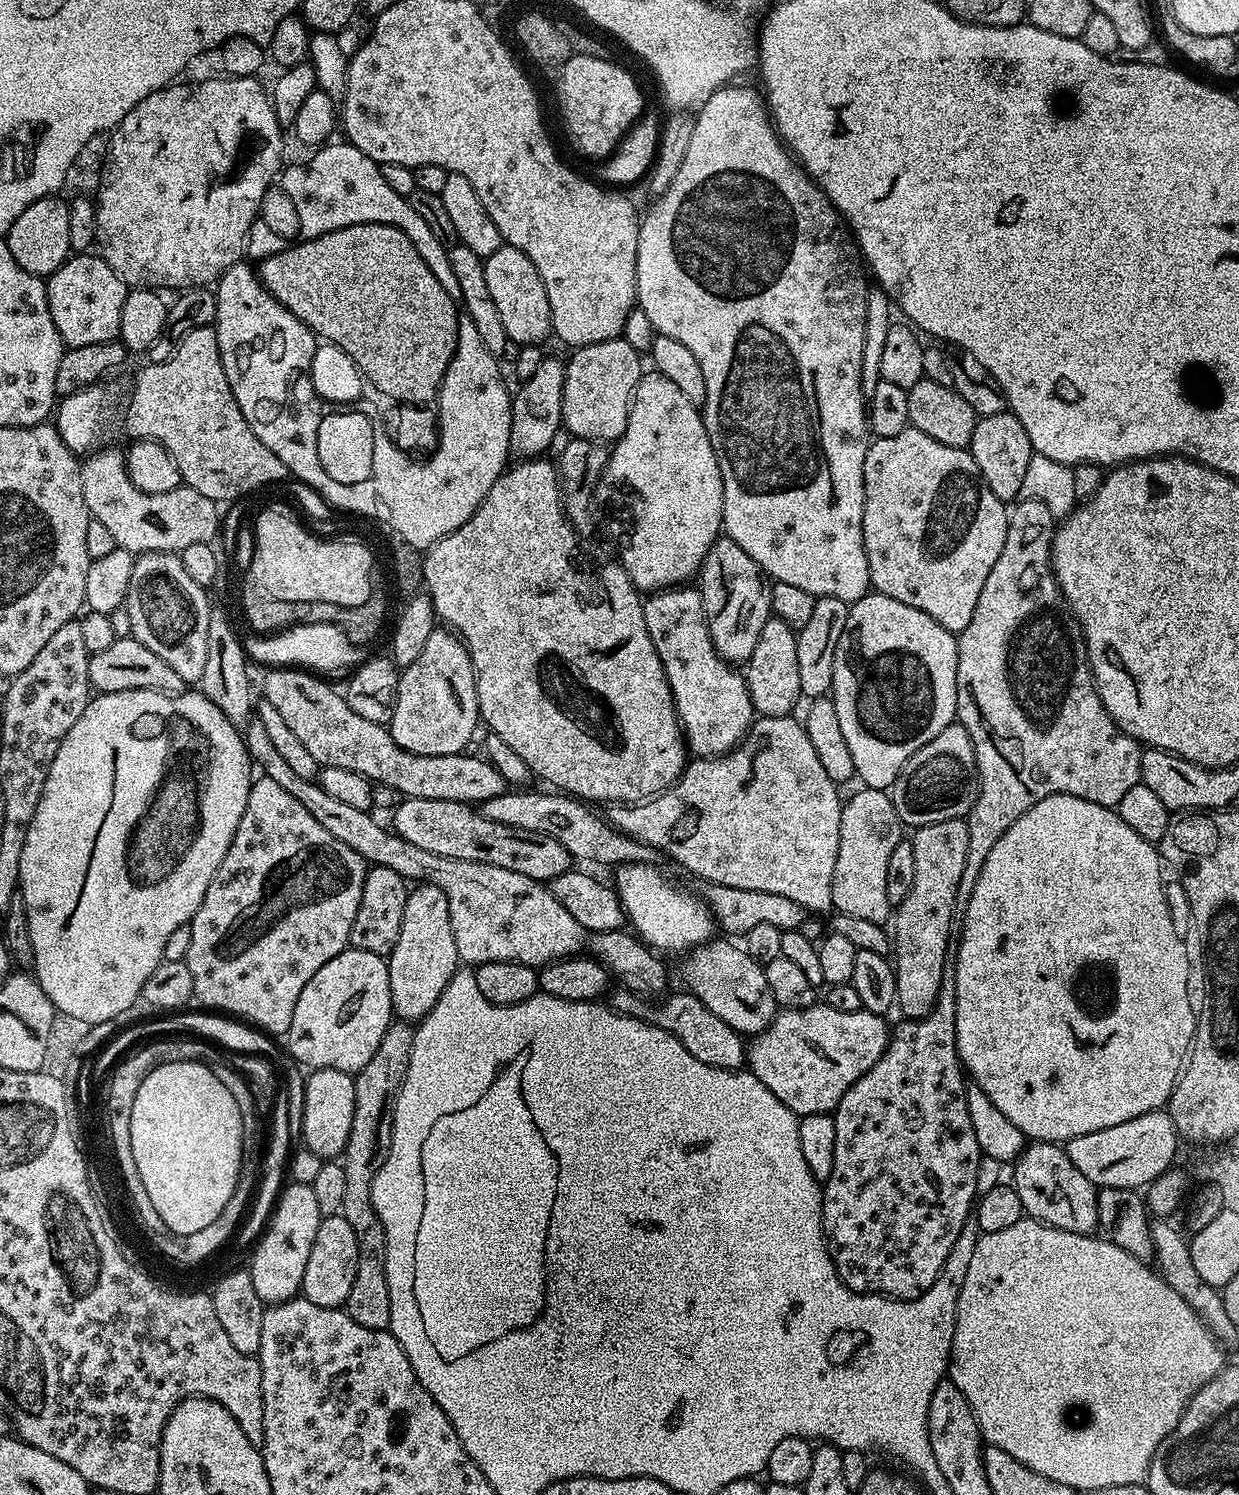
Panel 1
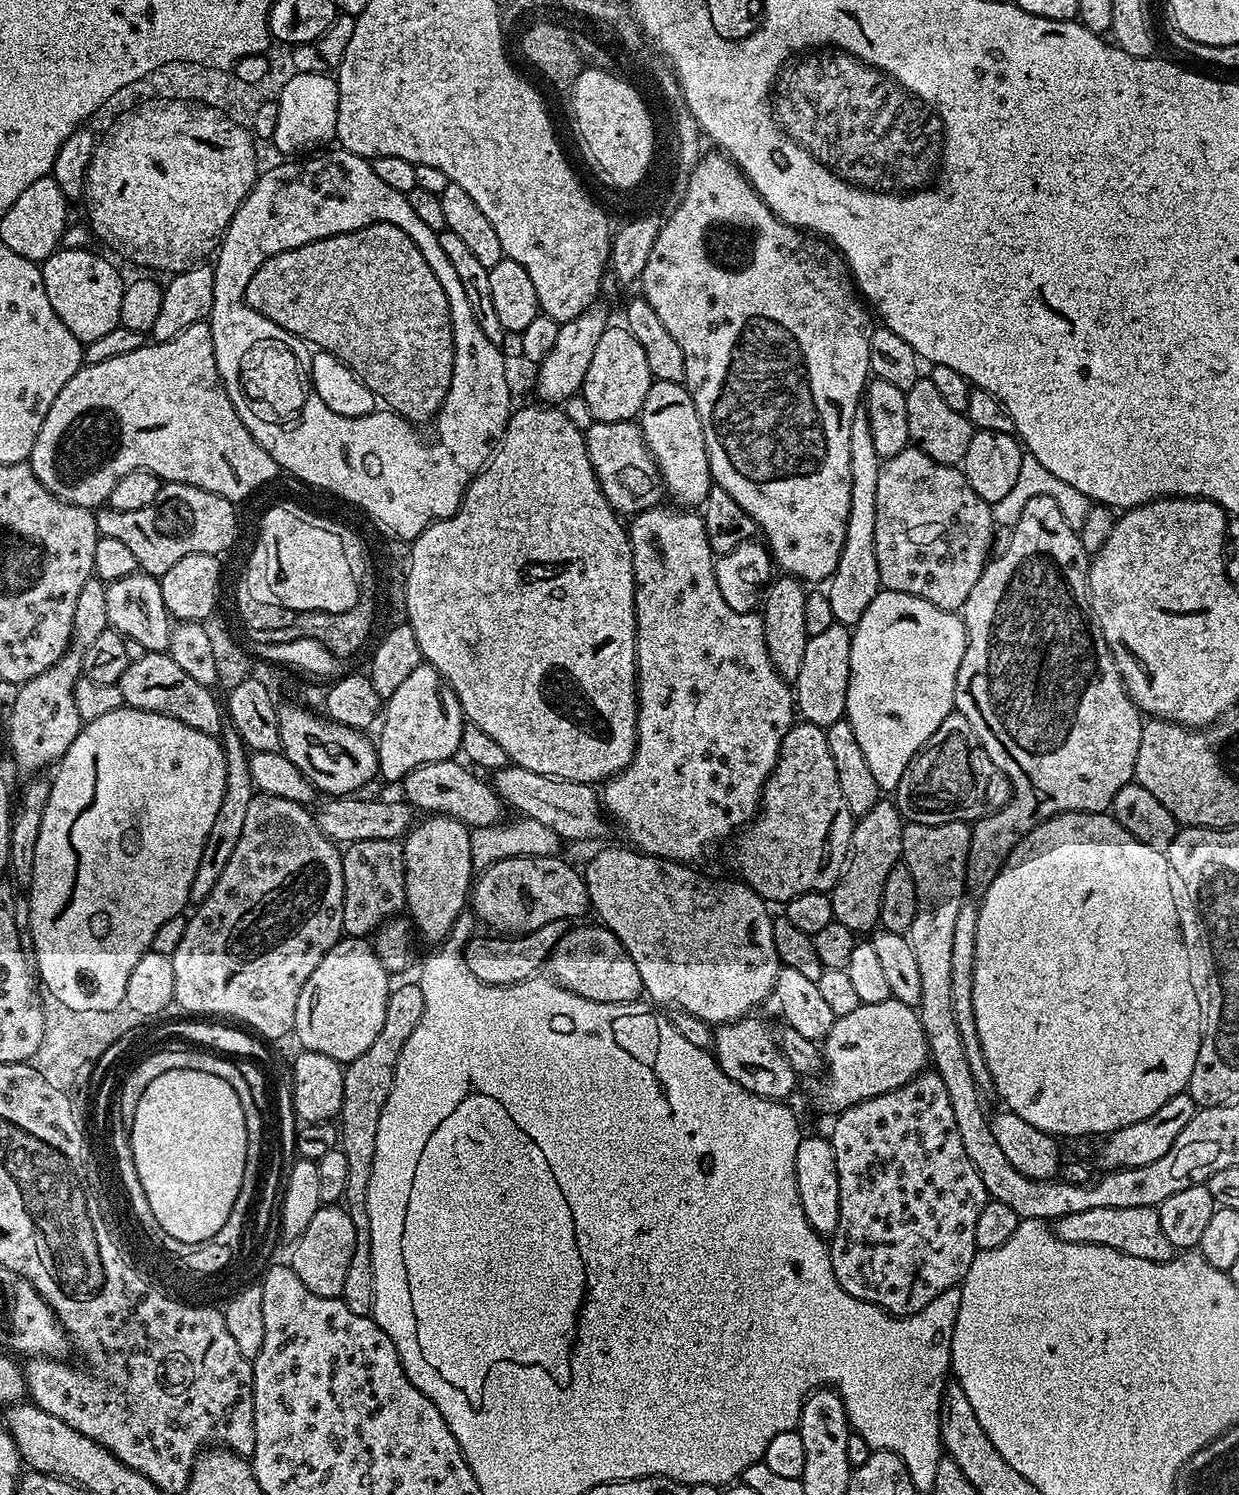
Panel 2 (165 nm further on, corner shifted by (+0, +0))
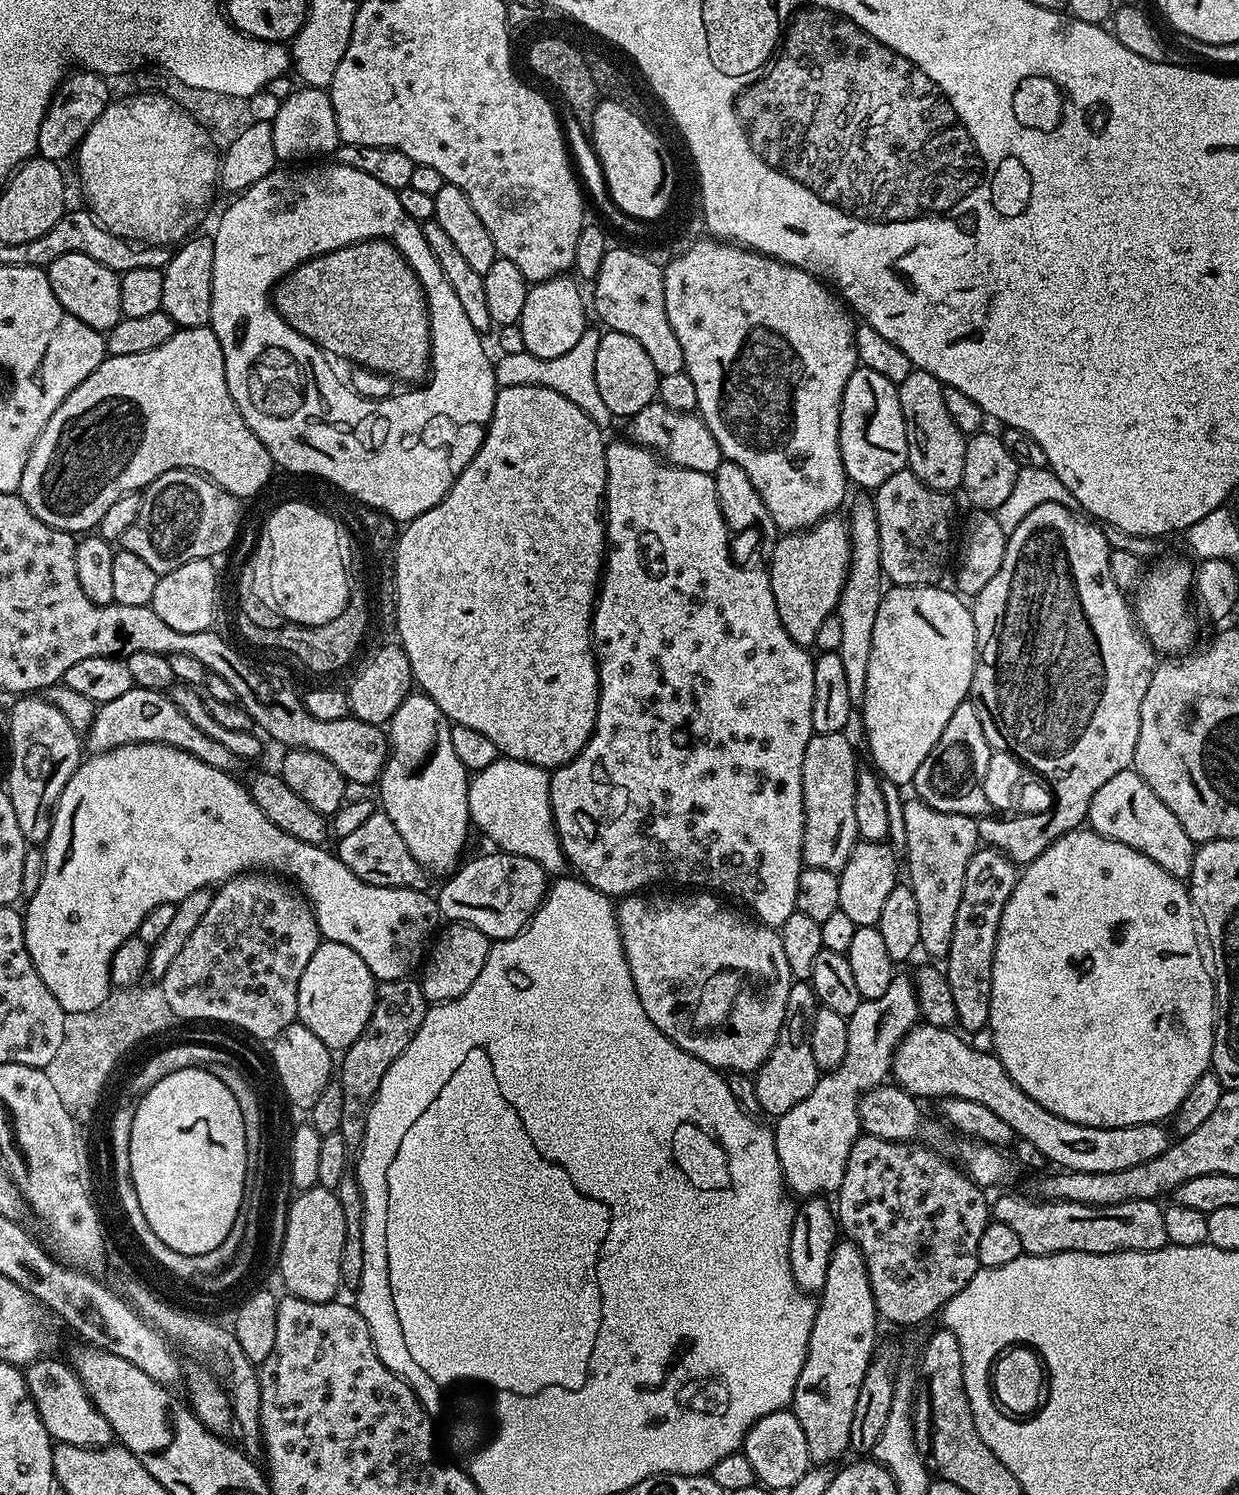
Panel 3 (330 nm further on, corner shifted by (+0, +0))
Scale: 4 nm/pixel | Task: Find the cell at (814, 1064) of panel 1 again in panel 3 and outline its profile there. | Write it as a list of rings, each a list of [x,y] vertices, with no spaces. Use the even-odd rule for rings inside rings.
[[[923,1022],[917,1023],[915,1028],[911,1028],[905,1034],[904,1041],[896,1047],[896,1052],[892,1056],[891,1079],[899,1084],[904,1091],[917,1098],[953,1096],[954,1098],[966,1098],[970,1102],[978,1102],[982,1106],[987,1106],[989,1110],[994,1110],[994,1114],[998,1114],[998,1118],[1002,1118],[1002,1122],[1006,1122],[1006,1126],[1010,1126],[1010,1130],[1019,1139],[1029,1141],[1046,1156],[1049,1165],[1055,1166],[1057,1164],[1055,1167],[1060,1170],[1069,1172],[1130,1170],[1130,1166],[1150,1162],[1168,1149],[1170,1132],[1163,1123],[1095,1128],[1094,1126],[1082,1126],[1078,1122],[1066,1122],[1066,1118],[1058,1118],[1058,1114],[1050,1114],[1050,1110],[1046,1110],[1046,1106],[1038,1106],[1038,1102],[1034,1102],[1034,1098],[1030,1098],[1030,1094],[1026,1094],[1016,1085],[1014,1078],[1010,1078],[1010,1074],[1006,1074],[1002,1062],[996,1055],[991,1051],[979,1052],[978,1049],[971,1048],[963,1038],[965,1039],[959,1031],[952,1028],[939,1028]]]

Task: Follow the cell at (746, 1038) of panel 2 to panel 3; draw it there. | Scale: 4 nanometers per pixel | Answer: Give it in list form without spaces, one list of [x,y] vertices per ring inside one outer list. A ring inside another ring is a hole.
[[[793,983],[786,1002],[784,1029],[780,1032],[778,1042],[766,1058],[766,1062],[754,1073],[760,1112],[763,1115],[779,1118],[782,1114],[786,1114],[786,1110],[798,1106],[798,1102],[802,1102],[802,1098],[806,1098],[806,1094],[814,1090],[816,1081],[820,1079],[822,1073],[814,1062],[814,1050],[810,1050],[810,1038],[808,1037],[812,1015],[816,1012],[817,1007],[818,1001],[811,983]]]

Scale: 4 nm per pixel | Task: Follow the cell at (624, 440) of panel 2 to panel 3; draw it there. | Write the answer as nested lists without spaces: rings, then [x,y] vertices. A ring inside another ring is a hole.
[[[653,402],[631,416],[629,424],[632,425],[629,426],[627,435],[635,443],[679,468],[714,474],[725,459],[718,442],[714,442],[714,434],[710,434],[710,426],[706,426],[704,419],[695,411],[680,412],[677,408],[668,408],[665,404]]]

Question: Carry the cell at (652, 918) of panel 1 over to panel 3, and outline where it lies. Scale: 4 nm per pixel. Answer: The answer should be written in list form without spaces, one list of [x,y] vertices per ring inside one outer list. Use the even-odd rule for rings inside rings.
[[[707,890],[693,891],[693,896],[648,896],[652,894],[633,894],[623,897],[615,905],[616,921],[620,927],[622,946],[626,954],[626,962],[630,966],[630,974],[634,978],[634,986],[638,990],[638,998],[642,1002],[642,1010],[646,1010],[646,1018],[666,1034],[686,1054],[694,1054],[702,1062],[709,1064],[724,1074],[752,1074],[763,1066],[768,1055],[774,1050],[780,1032],[784,1029],[786,1018],[786,1002],[794,983],[790,965],[786,962],[786,954],[782,950],[782,938],[779,931],[769,928],[767,924],[757,922],[747,915],[739,916],[727,908],[719,895]]]

